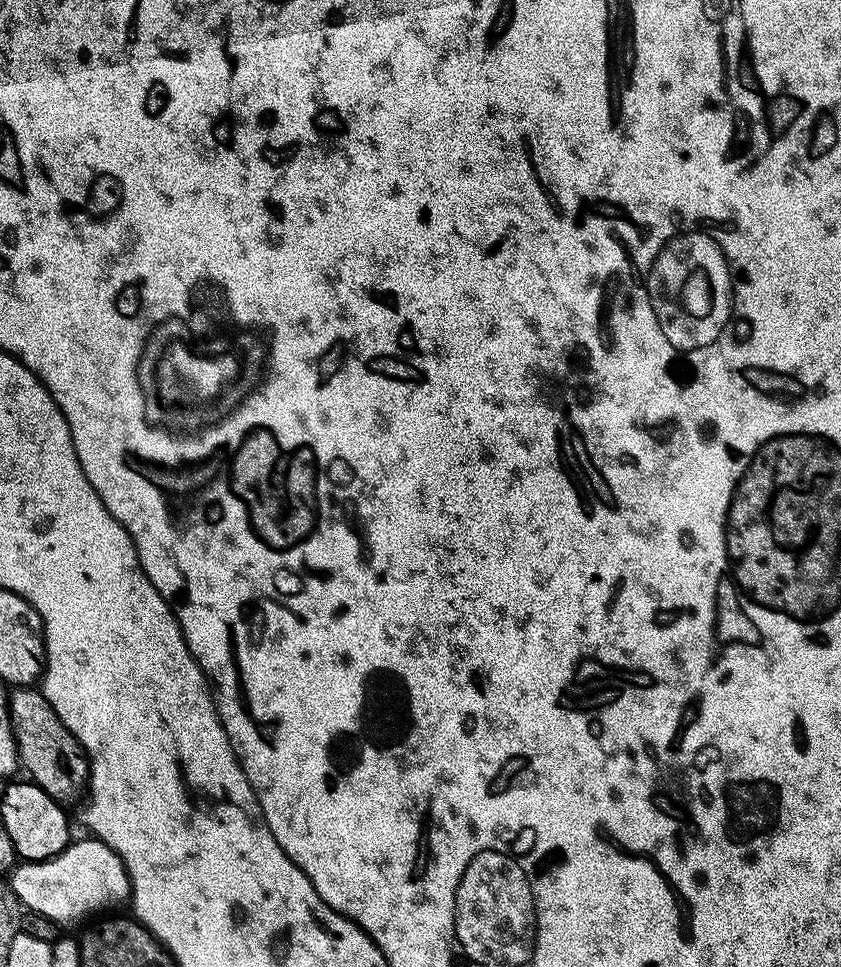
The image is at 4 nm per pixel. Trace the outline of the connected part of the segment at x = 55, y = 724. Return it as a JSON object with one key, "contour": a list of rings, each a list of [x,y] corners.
{"contour":[[[18,686],[9,693],[8,716],[19,750],[20,765],[30,774],[29,779],[50,794],[57,803],[67,804],[83,795],[91,768],[80,741],[54,714],[43,691],[32,686]]]}

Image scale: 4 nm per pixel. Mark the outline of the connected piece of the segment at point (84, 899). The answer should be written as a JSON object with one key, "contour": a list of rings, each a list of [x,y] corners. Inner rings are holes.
{"contour":[[[95,838],[87,839],[73,841],[51,860],[22,862],[12,870],[12,892],[23,907],[35,915],[66,924],[92,912],[129,901],[131,884],[124,863],[105,843]]]}

